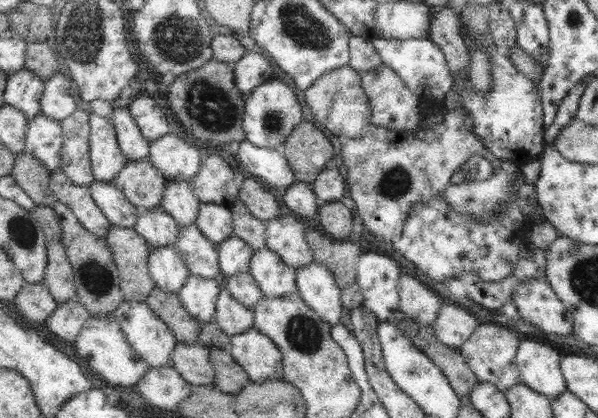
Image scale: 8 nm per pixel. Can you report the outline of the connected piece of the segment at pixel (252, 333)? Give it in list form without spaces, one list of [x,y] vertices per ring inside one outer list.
[[[253,327],[248,332],[238,336],[232,336],[232,350],[229,352],[242,367],[246,368],[250,379],[254,382],[266,382],[269,379],[283,379],[285,374],[285,363],[283,354],[274,340]]]

